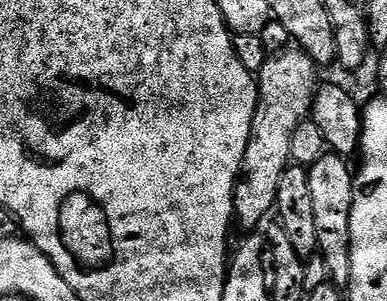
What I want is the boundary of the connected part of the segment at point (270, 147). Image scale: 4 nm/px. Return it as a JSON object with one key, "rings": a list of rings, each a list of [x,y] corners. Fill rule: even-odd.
{"rings":[[[287,48],[265,60],[262,71],[256,74],[258,103],[248,148],[234,186],[234,218],[246,232],[257,231],[266,213],[277,207],[280,176],[292,164],[292,138],[299,124],[311,117],[320,85],[319,67],[301,48]]]}

